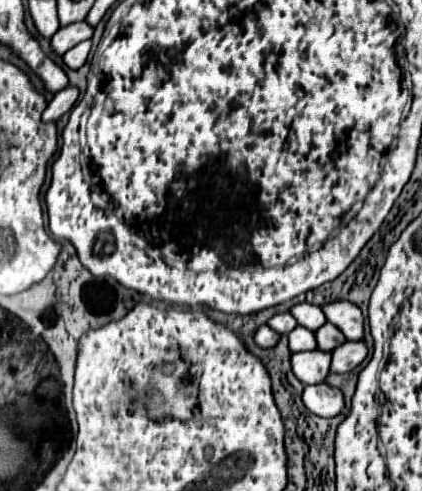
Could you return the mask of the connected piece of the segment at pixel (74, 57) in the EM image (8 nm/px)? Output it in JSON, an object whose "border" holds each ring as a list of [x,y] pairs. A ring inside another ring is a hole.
{"border":[[[83,40],[83,42],[79,42],[77,46],[73,46],[67,54],[63,54],[63,62],[65,62],[71,70],[77,70],[77,68],[81,68],[81,66],[85,64],[89,50],[91,50],[91,40]]]}

